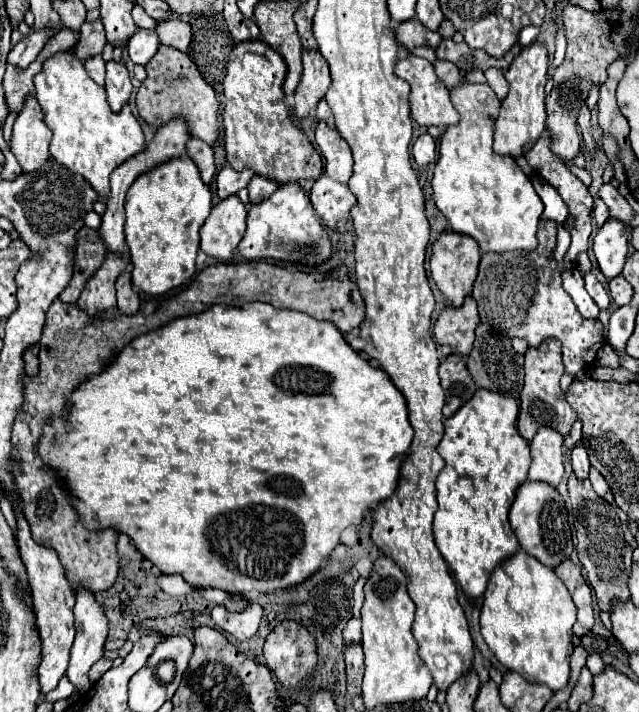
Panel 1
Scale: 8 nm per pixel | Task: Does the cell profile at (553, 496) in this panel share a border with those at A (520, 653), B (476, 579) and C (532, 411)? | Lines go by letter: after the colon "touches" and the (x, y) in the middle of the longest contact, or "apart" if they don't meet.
A: touches (536, 558)
B: touches (508, 512)
C: apart

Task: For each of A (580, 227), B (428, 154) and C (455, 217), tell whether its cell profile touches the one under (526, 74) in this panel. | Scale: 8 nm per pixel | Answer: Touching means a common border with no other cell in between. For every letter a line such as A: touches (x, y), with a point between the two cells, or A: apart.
A: touches (535, 141)
B: apart
C: touches (493, 137)

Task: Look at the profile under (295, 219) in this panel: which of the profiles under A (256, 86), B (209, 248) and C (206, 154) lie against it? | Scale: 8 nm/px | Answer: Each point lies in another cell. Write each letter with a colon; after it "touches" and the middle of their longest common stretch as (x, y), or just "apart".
A: touches (289, 182)
B: touches (245, 228)
C: apart

